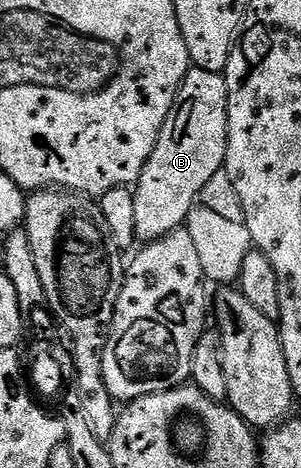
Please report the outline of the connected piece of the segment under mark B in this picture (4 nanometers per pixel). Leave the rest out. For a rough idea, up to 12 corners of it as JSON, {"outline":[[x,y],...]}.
{"outline":[[190,68],[133,189],[135,235],[182,228],[224,170],[224,76]]}

